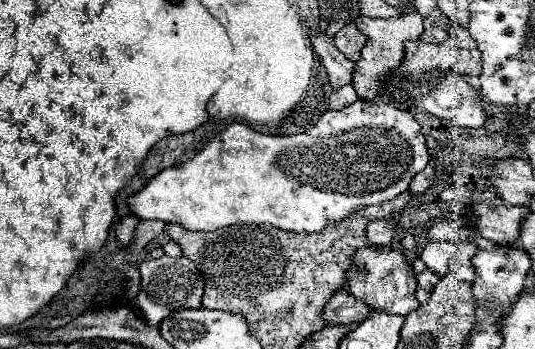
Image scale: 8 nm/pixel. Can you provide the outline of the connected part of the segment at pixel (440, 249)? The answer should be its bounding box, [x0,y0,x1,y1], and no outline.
[420,242,456,274]

